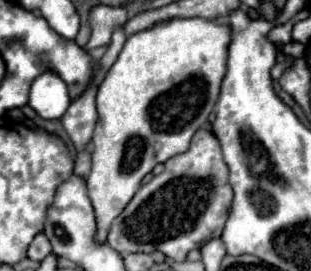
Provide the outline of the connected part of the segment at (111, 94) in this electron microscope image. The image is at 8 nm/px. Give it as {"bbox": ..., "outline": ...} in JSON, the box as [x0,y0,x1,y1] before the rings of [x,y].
{"bbox":[87,18,231,242],"outline":[[[171,18],[171,20],[165,20],[165,22],[157,22],[155,26],[147,28],[147,30],[141,30],[137,34],[131,34],[119,54],[119,58],[115,60],[115,64],[109,68],[109,72],[105,74],[103,82],[99,84],[99,90],[97,90],[97,112],[99,112],[99,120],[97,120],[97,126],[95,126],[95,132],[93,132],[93,144],[95,144],[95,150],[93,150],[93,168],[91,168],[91,174],[89,174],[89,182],[87,182],[87,192],[89,192],[89,198],[91,198],[91,204],[95,208],[95,216],[97,216],[97,228],[99,228],[99,240],[105,242],[107,238],[107,232],[109,232],[109,226],[111,222],[115,220],[115,216],[119,216],[119,212],[123,212],[123,208],[129,204],[129,200],[135,196],[135,192],[139,190],[141,186],[141,180],[155,168],[155,164],[159,162],[165,162],[169,160],[171,156],[175,154],[181,154],[189,148],[189,142],[193,138],[193,134],[205,124],[207,116],[211,114],[213,106],[217,104],[219,100],[219,92],[221,92],[221,82],[225,78],[225,72],[227,72],[227,54],[229,54],[229,44],[231,44],[231,26],[227,22],[219,22],[219,20],[207,20],[207,18]]]}

